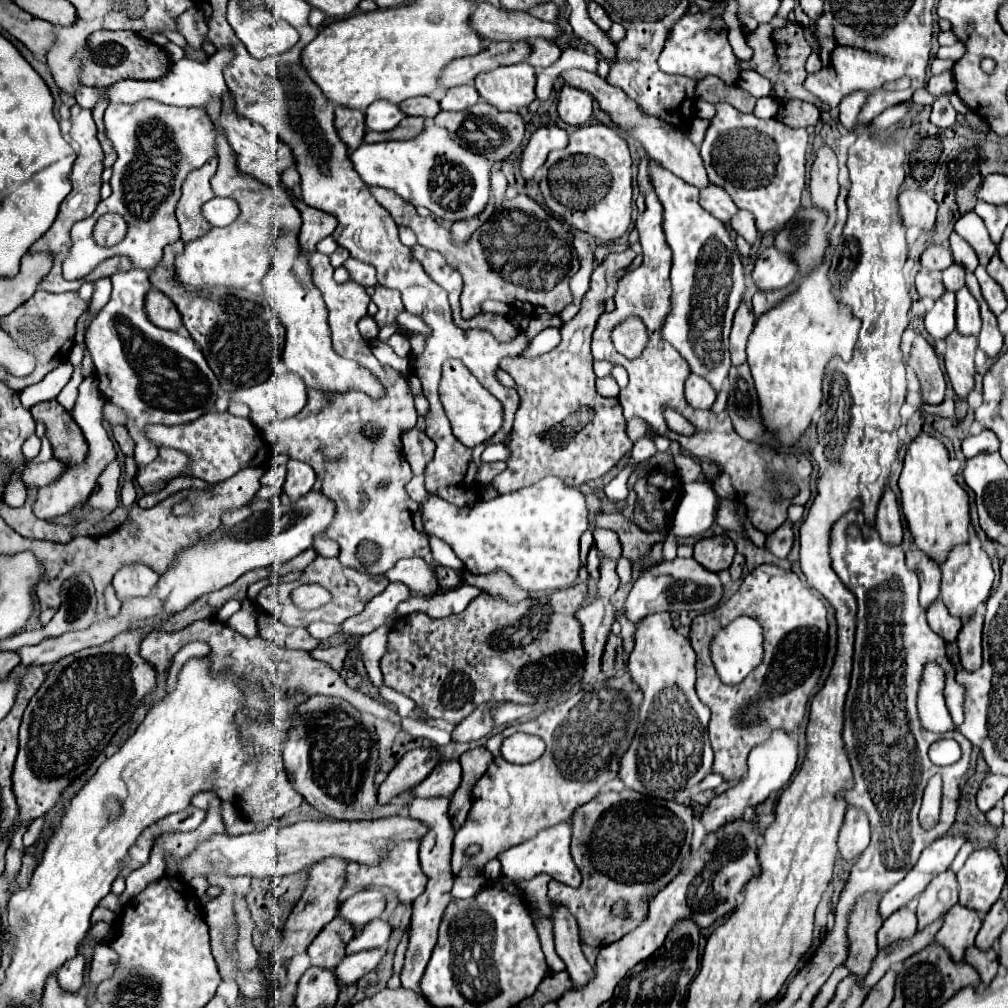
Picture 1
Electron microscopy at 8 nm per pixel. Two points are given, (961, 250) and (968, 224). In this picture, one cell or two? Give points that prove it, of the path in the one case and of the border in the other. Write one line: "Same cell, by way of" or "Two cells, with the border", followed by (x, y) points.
Two cells, with the border (953, 231), (956, 231), (972, 246), (978, 257), (979, 265)

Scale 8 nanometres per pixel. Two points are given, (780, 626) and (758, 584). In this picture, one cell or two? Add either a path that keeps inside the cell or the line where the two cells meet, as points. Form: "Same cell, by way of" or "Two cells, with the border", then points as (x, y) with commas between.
Same cell, by way of (761, 605)

